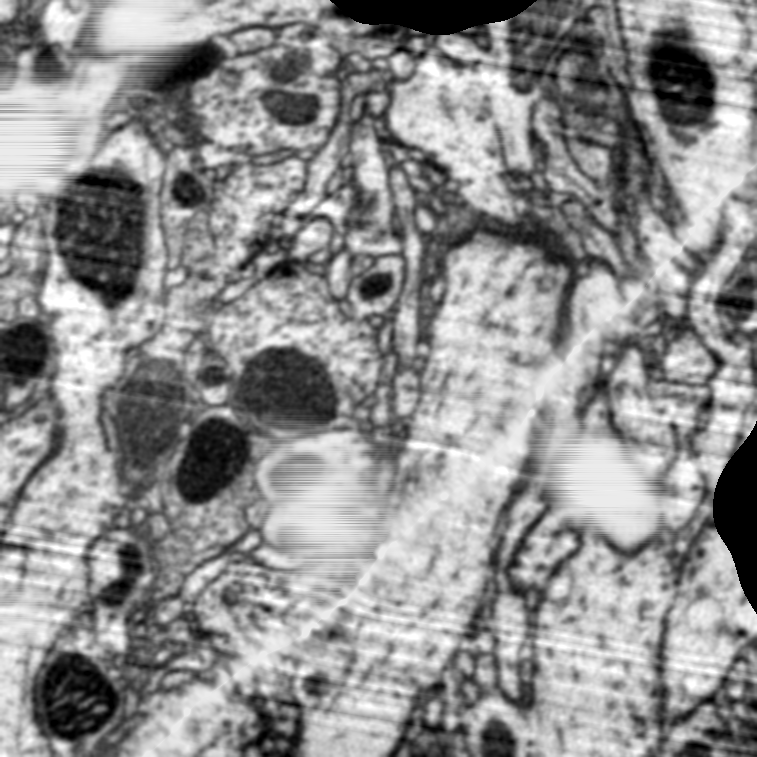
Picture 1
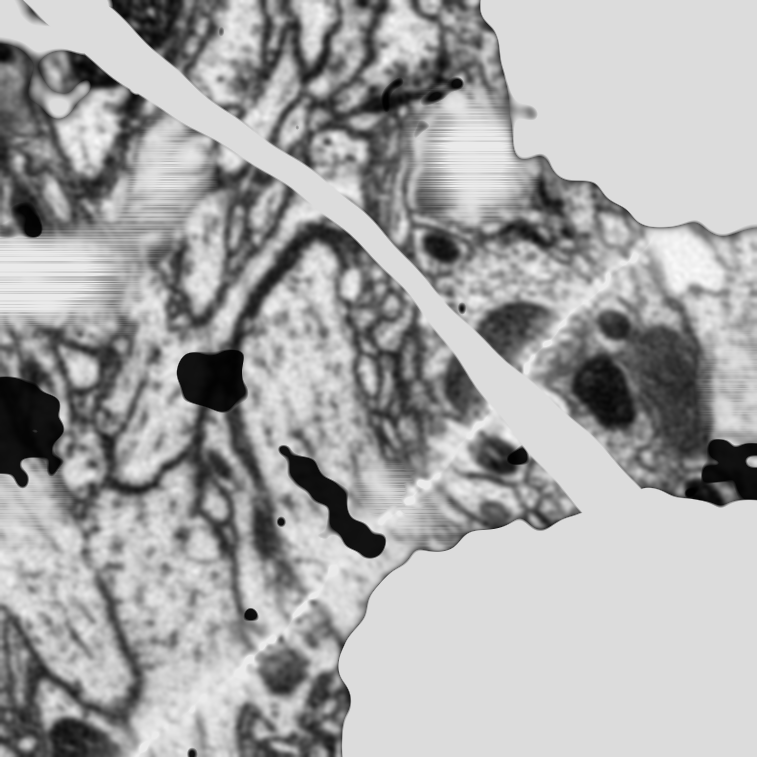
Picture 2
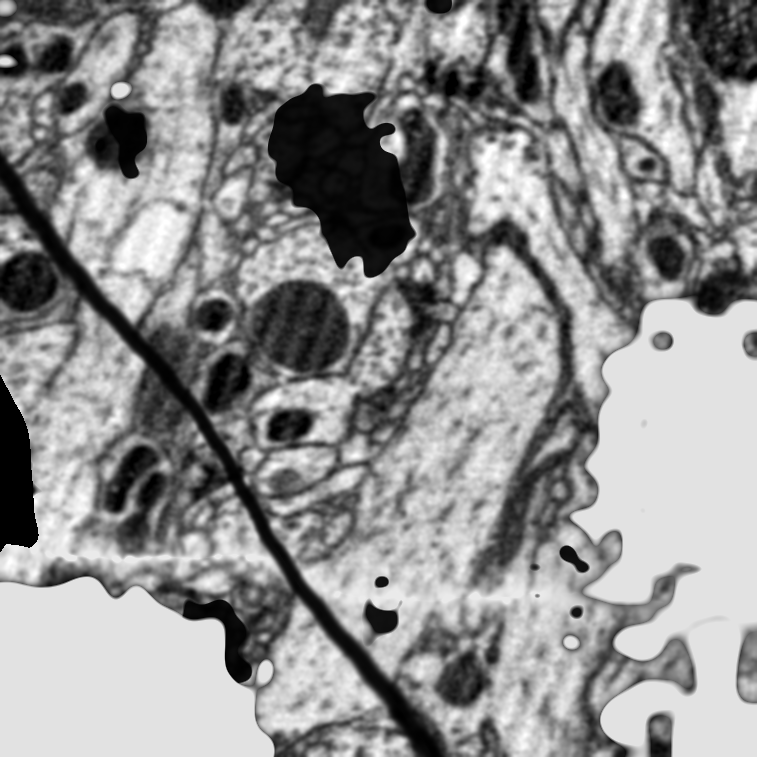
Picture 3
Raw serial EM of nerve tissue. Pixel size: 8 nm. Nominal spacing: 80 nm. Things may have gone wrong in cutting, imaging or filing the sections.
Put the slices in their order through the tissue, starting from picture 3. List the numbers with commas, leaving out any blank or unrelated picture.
3, 2, 1

